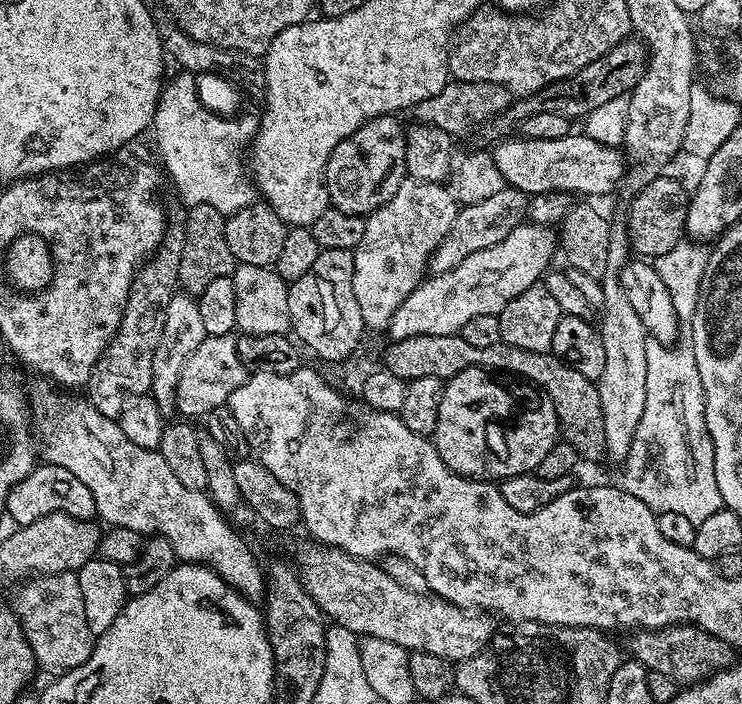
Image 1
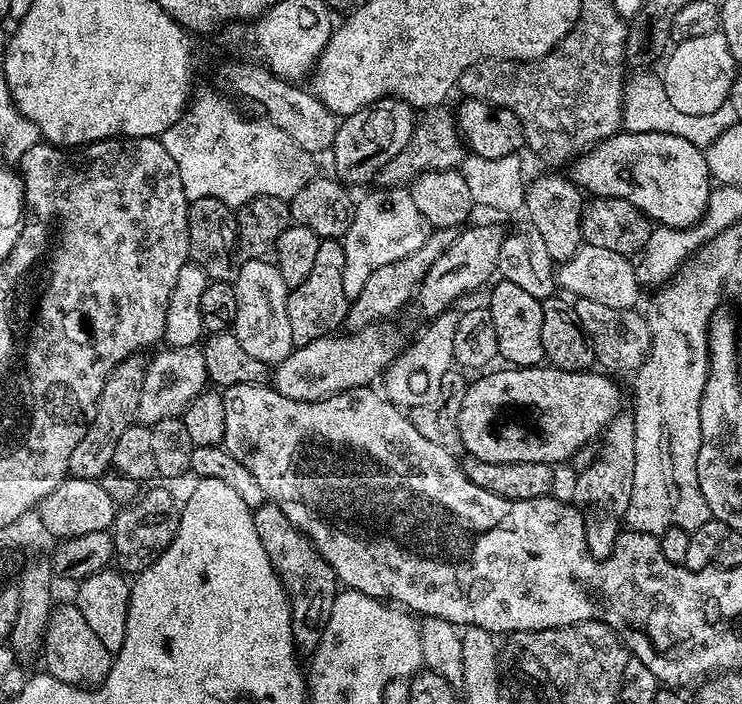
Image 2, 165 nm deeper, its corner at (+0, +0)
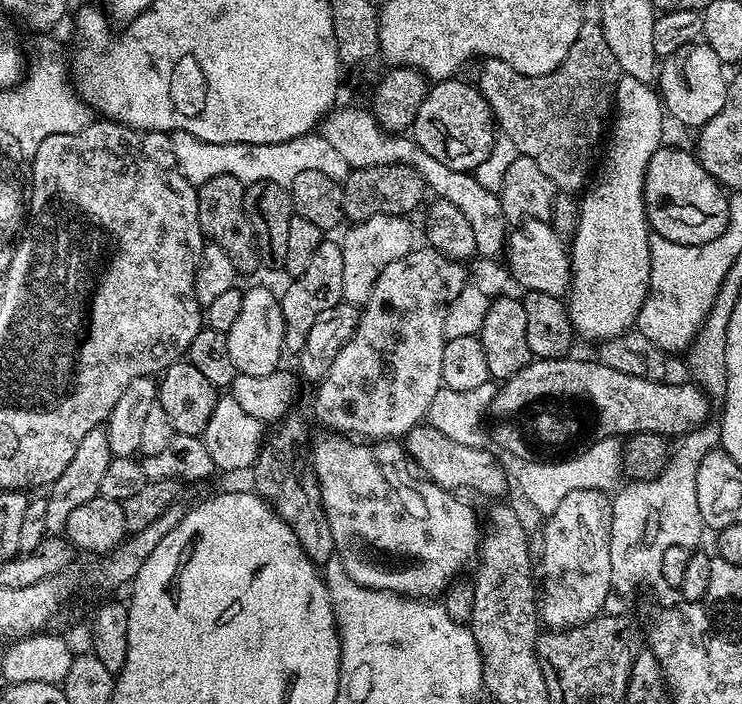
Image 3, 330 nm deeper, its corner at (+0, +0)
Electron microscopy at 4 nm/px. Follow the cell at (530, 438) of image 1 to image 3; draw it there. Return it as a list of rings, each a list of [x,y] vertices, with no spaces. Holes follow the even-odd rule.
[[[599,359],[592,360],[537,360],[518,370],[516,376],[503,381],[497,387],[491,410],[490,440],[497,449],[505,448],[520,462],[555,462],[570,460],[600,440],[609,438],[628,438],[635,432],[653,432],[667,438],[679,438],[693,432],[695,428],[707,423],[708,410],[712,406],[710,397],[699,384],[668,384],[664,380],[634,378],[634,374],[622,374],[601,364]]]

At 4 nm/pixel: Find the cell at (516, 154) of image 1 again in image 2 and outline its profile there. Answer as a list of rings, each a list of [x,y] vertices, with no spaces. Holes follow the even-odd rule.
[[[621,130],[575,157],[571,168],[570,179],[585,193],[622,198],[666,228],[693,228],[704,216],[714,187],[702,149],[674,134]]]

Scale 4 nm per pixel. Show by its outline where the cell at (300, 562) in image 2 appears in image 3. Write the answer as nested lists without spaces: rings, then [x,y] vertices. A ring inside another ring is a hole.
[[[288,414],[267,433],[255,464],[250,469],[251,487],[256,495],[276,511],[294,530],[302,550],[320,566],[335,553],[334,534],[330,534],[330,522],[326,522],[326,510],[322,506],[322,494],[316,471],[312,465],[308,424],[300,416]]]

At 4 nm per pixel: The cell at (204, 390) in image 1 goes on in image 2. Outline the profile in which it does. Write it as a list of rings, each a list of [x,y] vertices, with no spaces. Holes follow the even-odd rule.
[[[191,344],[181,348],[165,347],[163,351],[147,361],[146,382],[142,382],[142,399],[138,402],[137,421],[149,426],[166,418],[183,417],[186,406],[210,384],[203,347]]]

